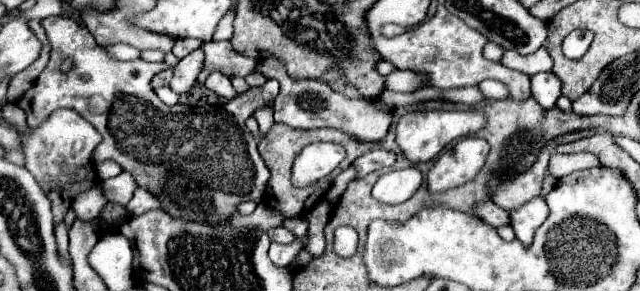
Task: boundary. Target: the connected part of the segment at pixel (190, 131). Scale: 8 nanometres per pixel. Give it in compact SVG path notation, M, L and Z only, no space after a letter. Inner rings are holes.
M52 16L42 20L42 26L46 28L46 34L52 44L50 62L46 70L38 76L38 82L34 82L34 86L26 92L26 98L22 96L18 102L18 106L28 116L30 128L40 126L44 120L48 120L50 112L58 108L76 110L88 122L92 122L94 128L102 134L102 142L96 146L92 160L96 164L100 160L118 162L124 170L134 174L138 186L146 186L146 190L162 198L162 210L166 210L170 216L178 216L186 220L206 220L218 224L224 222L224 218L228 218L230 214L234 214L240 202L262 200L266 182L270 178L270 170L266 168L262 156L258 154L256 138L252 136L252 132L246 128L244 122L258 108L270 106L274 102L280 90L280 84L276 80L268 80L264 88L250 88L248 92L238 94L230 102L218 106L202 106L202 108L166 106L164 102L158 100L158 96L150 88L152 76L162 72L164 68L170 68L166 62L160 64L152 64L146 60L122 62L110 58L106 48L94 42L88 28L72 18ZM64 60L72 60L72 70L68 72L60 70ZM200 208L208 218L200 218Z

